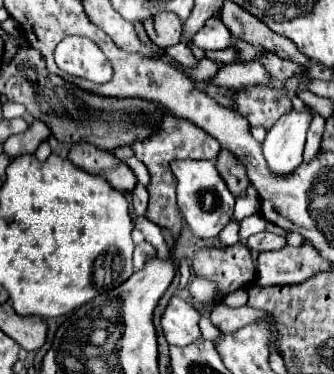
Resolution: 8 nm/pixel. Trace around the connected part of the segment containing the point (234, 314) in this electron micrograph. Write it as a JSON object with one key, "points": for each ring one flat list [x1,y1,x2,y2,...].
{"points":[[219,304,211,310,211,322,221,330,221,332,235,332,247,324,255,324,255,322,263,322,265,326,269,326,271,338,269,338,269,350,271,354,279,354,277,350,277,328,275,328,275,318,273,314,265,312,265,310,255,310,251,306,241,306,241,308,229,308,225,304]]}

